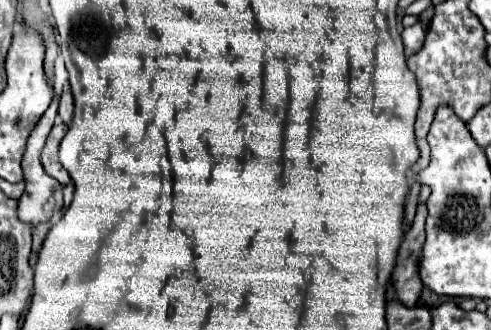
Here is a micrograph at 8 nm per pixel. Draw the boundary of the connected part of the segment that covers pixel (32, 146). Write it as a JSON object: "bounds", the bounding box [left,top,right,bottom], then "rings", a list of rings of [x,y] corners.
{"bounds":[18,96,64,228],"rings":[[[54,96],[52,104],[48,106],[48,110],[42,114],[42,118],[38,120],[38,124],[34,126],[30,138],[28,138],[28,144],[26,144],[26,152],[24,152],[24,158],[22,158],[22,170],[24,170],[24,180],[26,180],[26,190],[22,194],[22,198],[18,200],[18,218],[26,224],[30,224],[32,228],[36,228],[40,222],[48,222],[50,218],[56,218],[62,214],[60,208],[64,208],[64,202],[62,202],[62,184],[54,178],[50,178],[42,164],[40,164],[40,152],[44,148],[44,142],[50,134],[50,128],[54,126],[54,120],[56,120],[56,114],[58,114],[58,96]]]}

